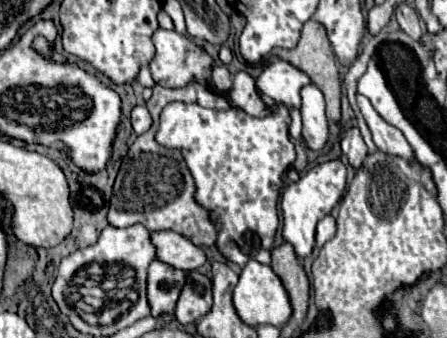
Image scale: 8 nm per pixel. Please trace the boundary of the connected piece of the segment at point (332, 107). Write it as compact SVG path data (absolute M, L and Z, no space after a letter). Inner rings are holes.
M306 21L304 29L302 29L302 37L298 41L298 45L294 49L274 49L272 51L274 57L278 59L284 59L288 63L292 63L296 69L304 71L310 81L322 91L322 95L326 97L326 115L330 121L334 123L340 123L340 95L342 95L342 83L340 83L340 77L338 77L338 67L336 67L336 61L334 61L334 53L330 49L330 41L326 41L326 29L322 29L322 25L318 25L316 21Z

